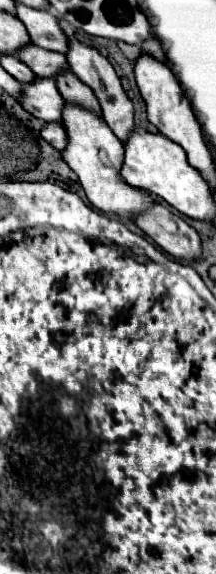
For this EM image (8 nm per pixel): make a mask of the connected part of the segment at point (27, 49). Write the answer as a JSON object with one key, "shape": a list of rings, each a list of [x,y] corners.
{"shape":[[[25,44],[17,50],[17,56],[23,64],[27,64],[33,70],[33,74],[43,74],[43,78],[53,78],[59,70],[67,68],[67,60],[63,58],[63,54],[43,50],[35,44]]]}

